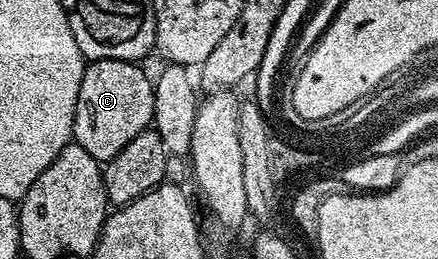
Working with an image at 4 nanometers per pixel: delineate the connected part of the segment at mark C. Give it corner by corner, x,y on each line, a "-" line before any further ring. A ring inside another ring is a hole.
100,58
88,61
83,67
71,137
74,145
85,148
85,152
89,152
89,156
96,158
100,164
117,156
117,152
121,152
121,148
125,148
133,136
152,125
155,87
152,79
147,79
143,68
142,65
125,60

